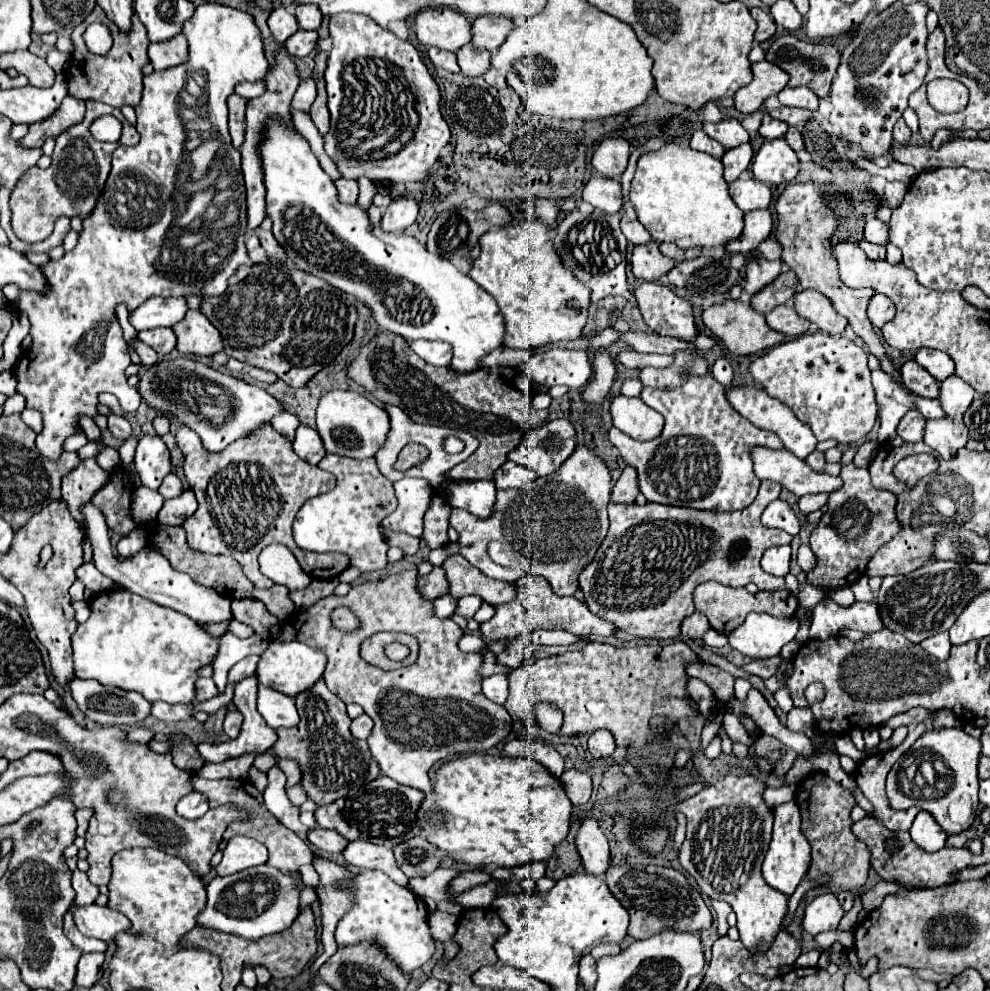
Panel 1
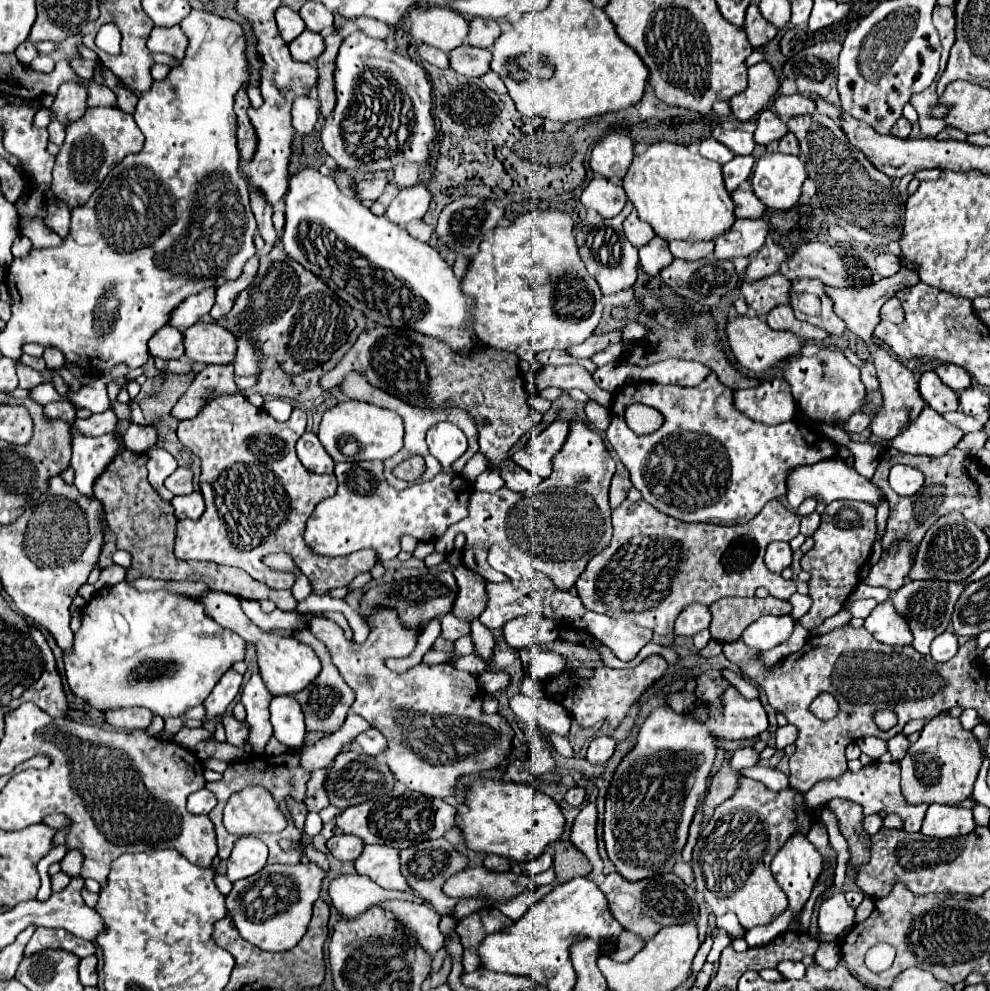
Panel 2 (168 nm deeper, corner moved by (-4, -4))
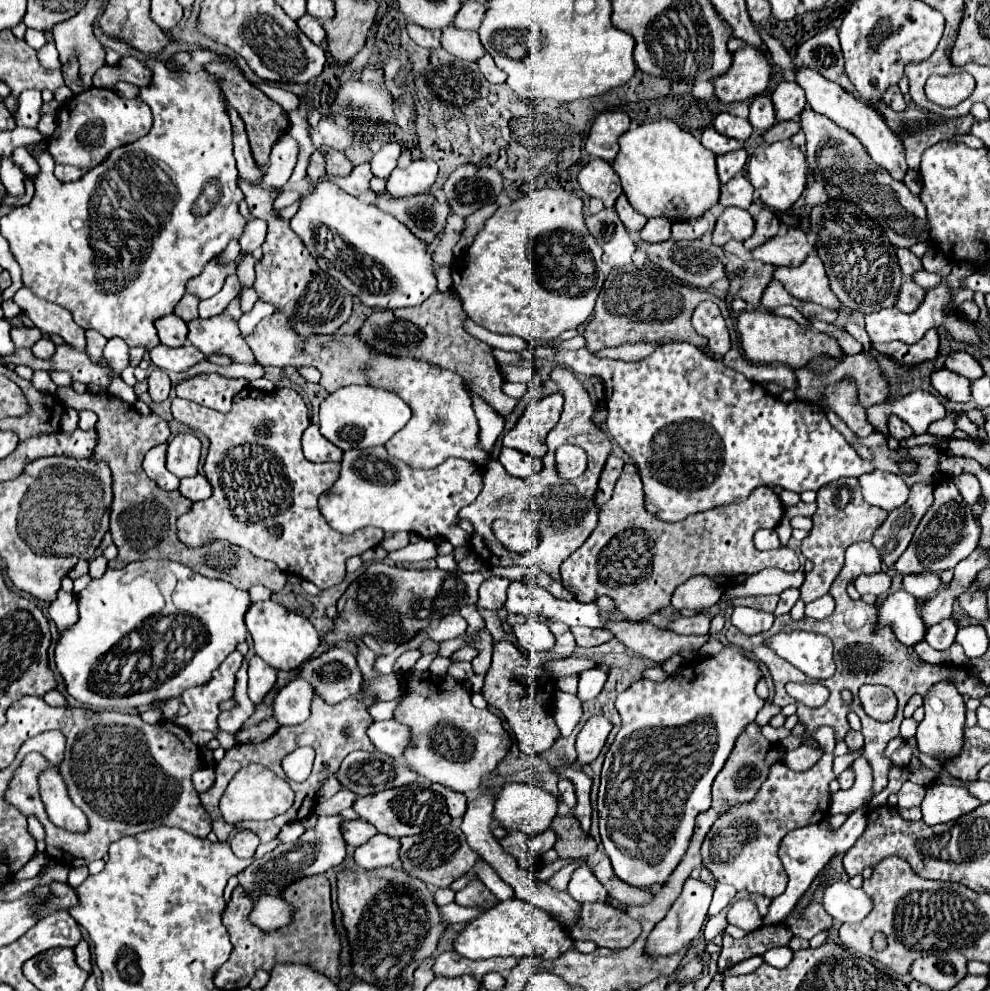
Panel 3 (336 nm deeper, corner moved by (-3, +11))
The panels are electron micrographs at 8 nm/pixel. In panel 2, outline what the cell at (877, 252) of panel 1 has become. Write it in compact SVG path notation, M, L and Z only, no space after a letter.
M882 255L882 257L876 257L876 273L880 277L892 277L900 271L900 263L898 263L898 257L896 255Z

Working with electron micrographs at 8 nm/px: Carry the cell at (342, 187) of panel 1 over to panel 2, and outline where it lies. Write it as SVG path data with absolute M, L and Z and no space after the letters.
M374 177L370 181L360 181L358 183L358 195L360 195L360 199L376 201L384 193L386 185L388 185L386 177Z

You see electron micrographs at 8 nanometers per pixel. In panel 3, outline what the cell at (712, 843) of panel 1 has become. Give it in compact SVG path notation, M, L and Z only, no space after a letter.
M844 741L836 745L833 754L823 754L821 760L805 772L793 772L783 762L773 764L765 784L761 784L757 796L749 804L733 804L733 808L725 810L719 820L715 820L701 844L701 856L717 882L731 884L737 892L747 890L765 898L777 898L785 892L787 874L777 856L779 842L787 832L821 822L827 816L829 782L835 780L833 759L849 753Z

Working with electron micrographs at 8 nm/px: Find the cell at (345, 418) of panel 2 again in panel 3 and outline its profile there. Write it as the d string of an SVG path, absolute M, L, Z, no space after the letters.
M345 386L329 394L319 408L321 434L339 446L341 450L369 448L387 444L387 440L397 434L411 418L411 408L393 392L373 386Z

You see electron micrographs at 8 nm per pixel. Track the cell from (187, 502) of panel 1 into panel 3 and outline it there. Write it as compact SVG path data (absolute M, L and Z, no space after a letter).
M197 474L191 478L183 478L179 484L179 492L191 502L197 502L197 500L207 500L211 496L211 486L205 476Z

